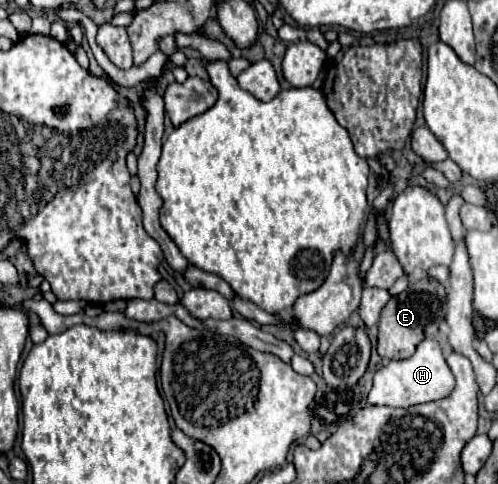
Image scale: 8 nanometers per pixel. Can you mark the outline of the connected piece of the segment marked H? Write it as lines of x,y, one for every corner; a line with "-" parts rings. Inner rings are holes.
424,338
416,352
404,360
390,360
374,374
374,386
368,394
368,404
410,408
416,404
426,404
432,400
446,398
454,390
454,374
450,372
442,348
434,338

